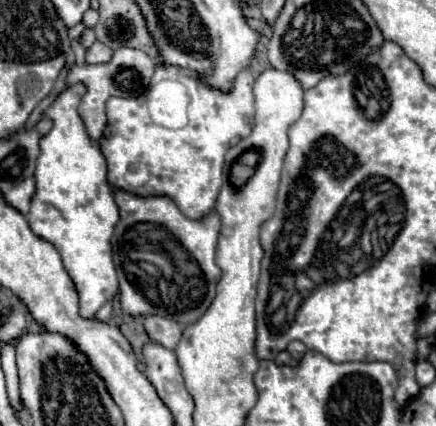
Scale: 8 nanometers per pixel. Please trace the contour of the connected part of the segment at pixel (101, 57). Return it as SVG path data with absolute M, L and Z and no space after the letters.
M95 42L89 50L87 50L87 62L89 64L107 64L113 56L113 50L109 50L109 46L101 44L101 42Z

